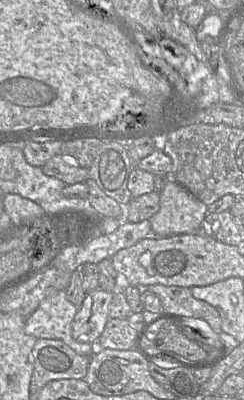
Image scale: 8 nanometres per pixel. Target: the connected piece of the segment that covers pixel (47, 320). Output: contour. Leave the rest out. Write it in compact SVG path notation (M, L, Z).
M65 290L50 294L26 318L25 333L38 339L59 339L76 353L93 355L93 345L76 341L72 336L72 321L78 308L67 298Z

